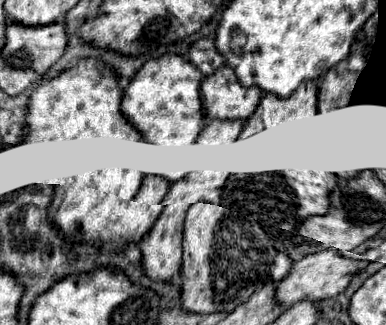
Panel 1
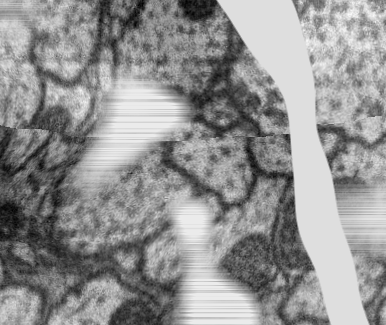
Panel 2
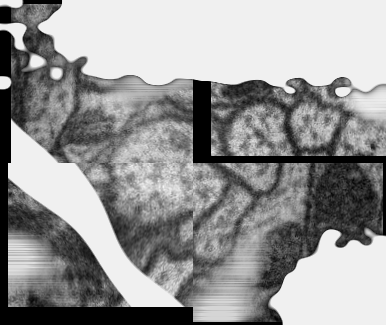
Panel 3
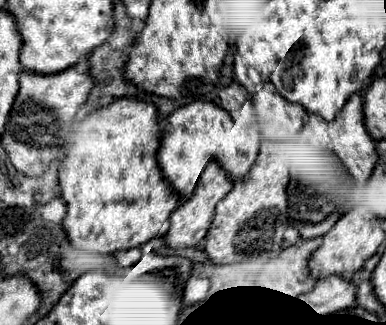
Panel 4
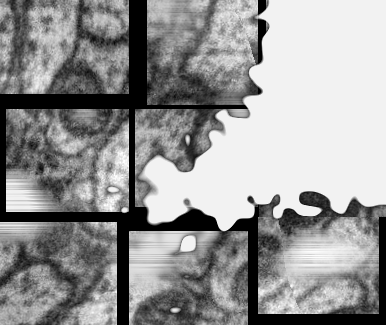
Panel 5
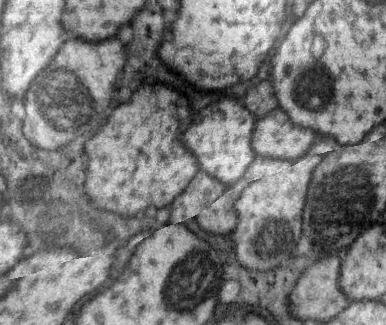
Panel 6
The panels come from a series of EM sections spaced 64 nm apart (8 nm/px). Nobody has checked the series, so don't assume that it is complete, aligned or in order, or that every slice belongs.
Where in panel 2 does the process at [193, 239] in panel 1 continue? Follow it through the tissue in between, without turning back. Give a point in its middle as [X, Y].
[235, 263]

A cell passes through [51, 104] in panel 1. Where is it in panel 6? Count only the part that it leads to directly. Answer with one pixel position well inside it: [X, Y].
[138, 163]

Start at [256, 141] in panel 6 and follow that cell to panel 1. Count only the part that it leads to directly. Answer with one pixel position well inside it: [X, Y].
[226, 97]

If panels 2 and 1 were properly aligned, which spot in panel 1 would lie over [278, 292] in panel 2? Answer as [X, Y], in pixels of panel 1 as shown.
[280, 273]

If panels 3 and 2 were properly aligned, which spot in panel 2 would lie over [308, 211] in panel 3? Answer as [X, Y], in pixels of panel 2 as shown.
[280, 223]

